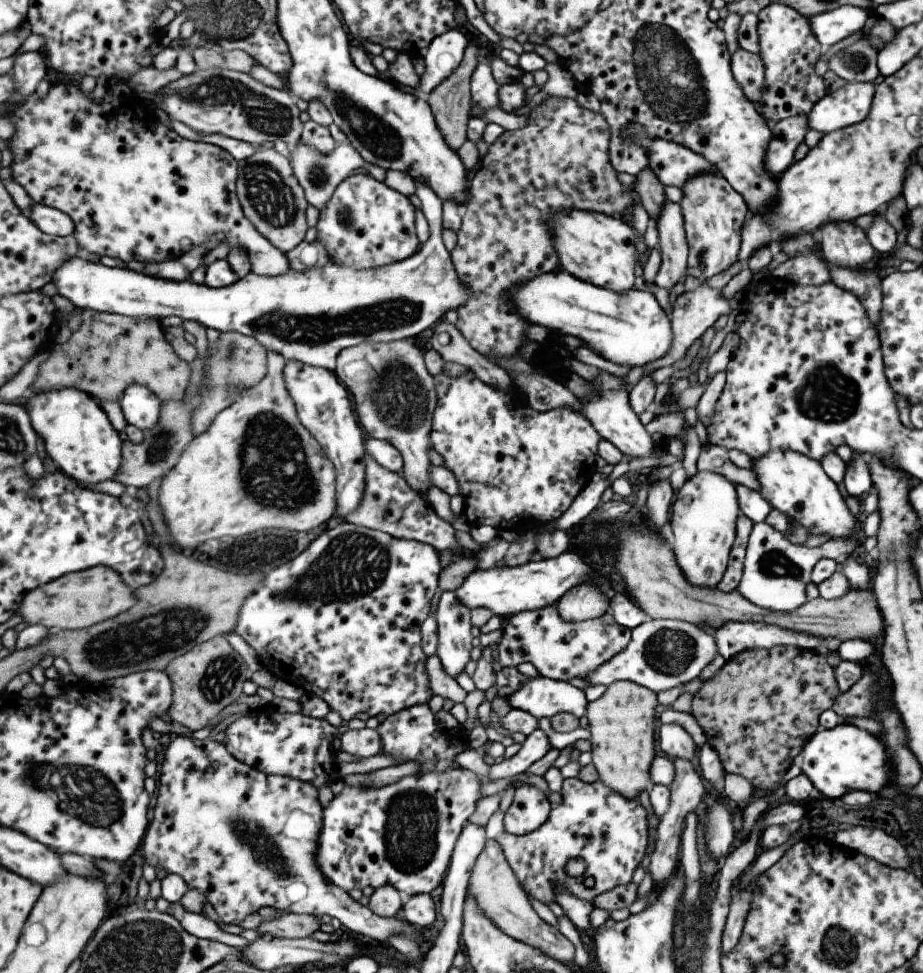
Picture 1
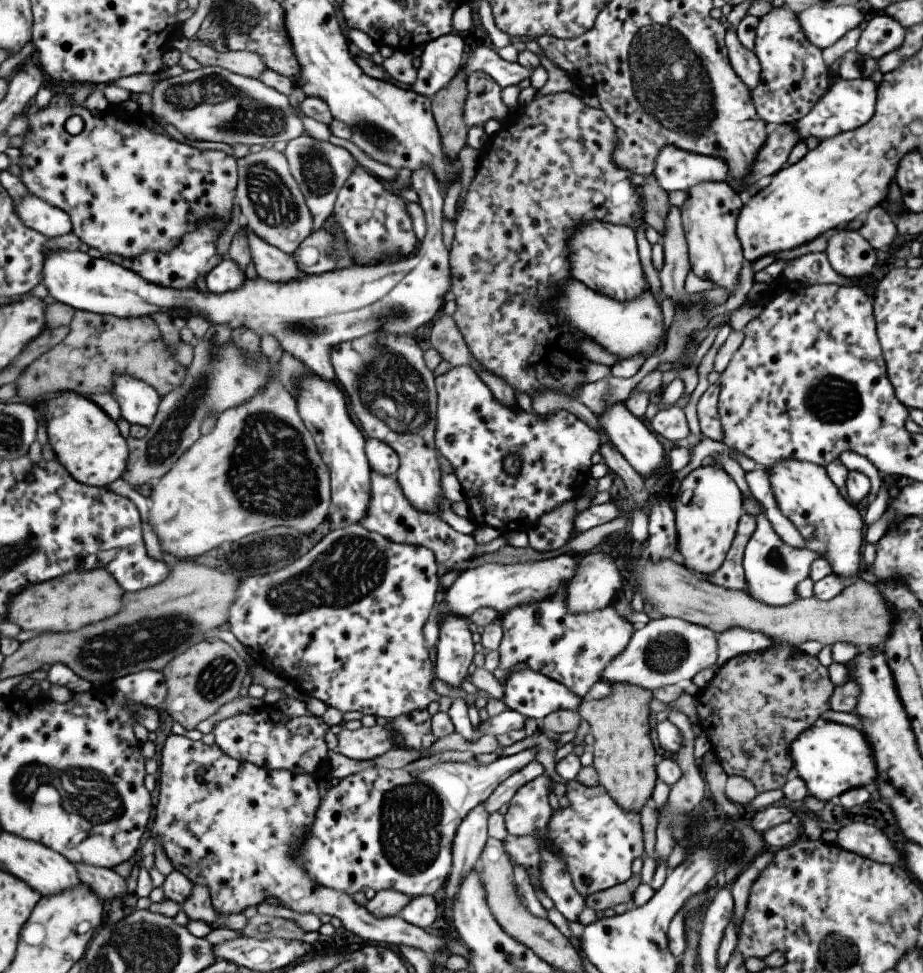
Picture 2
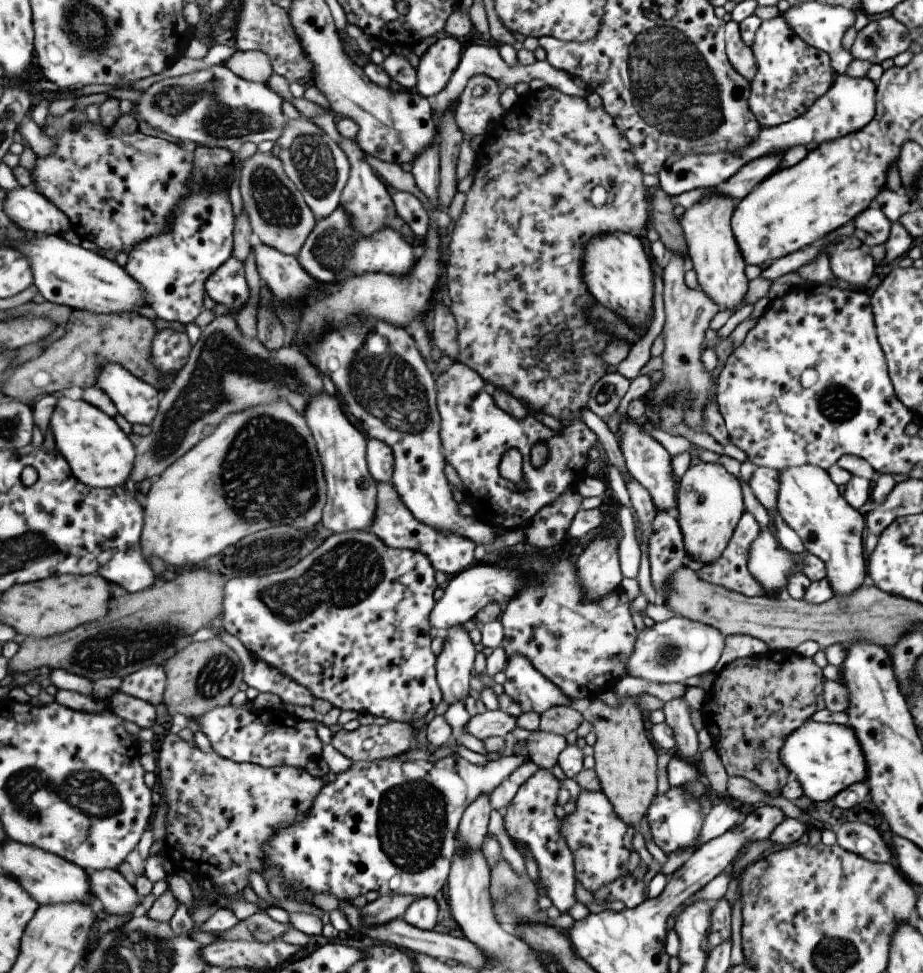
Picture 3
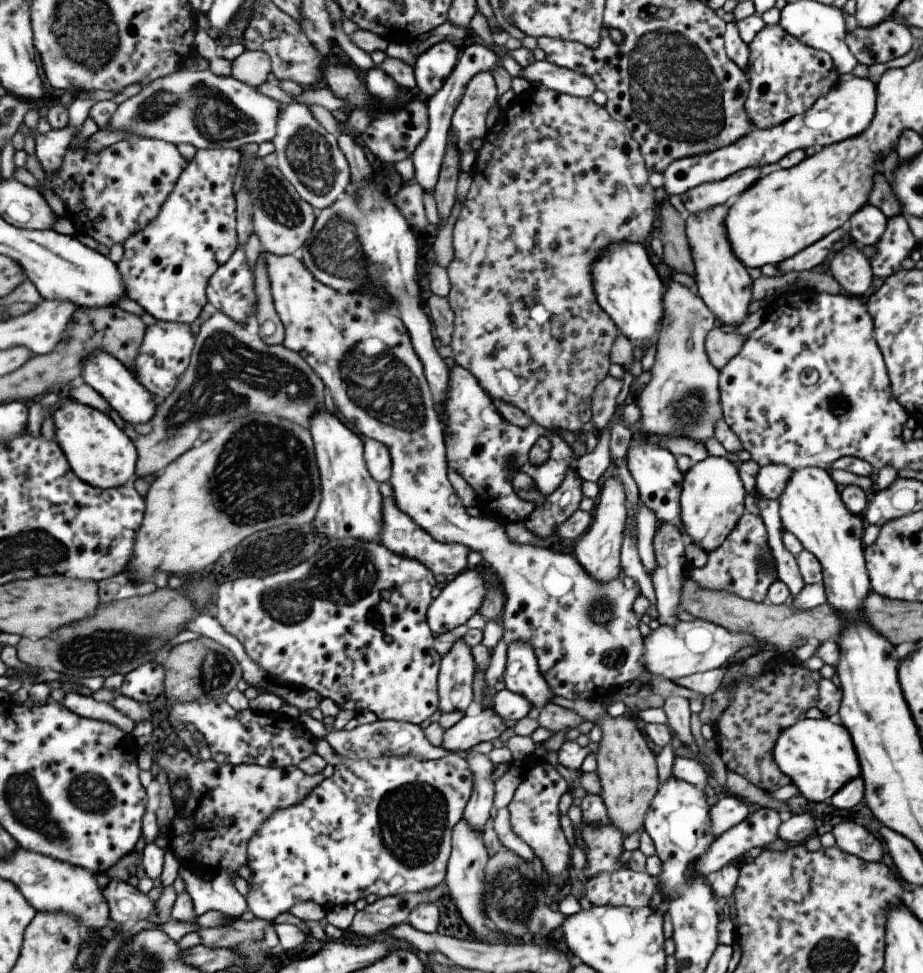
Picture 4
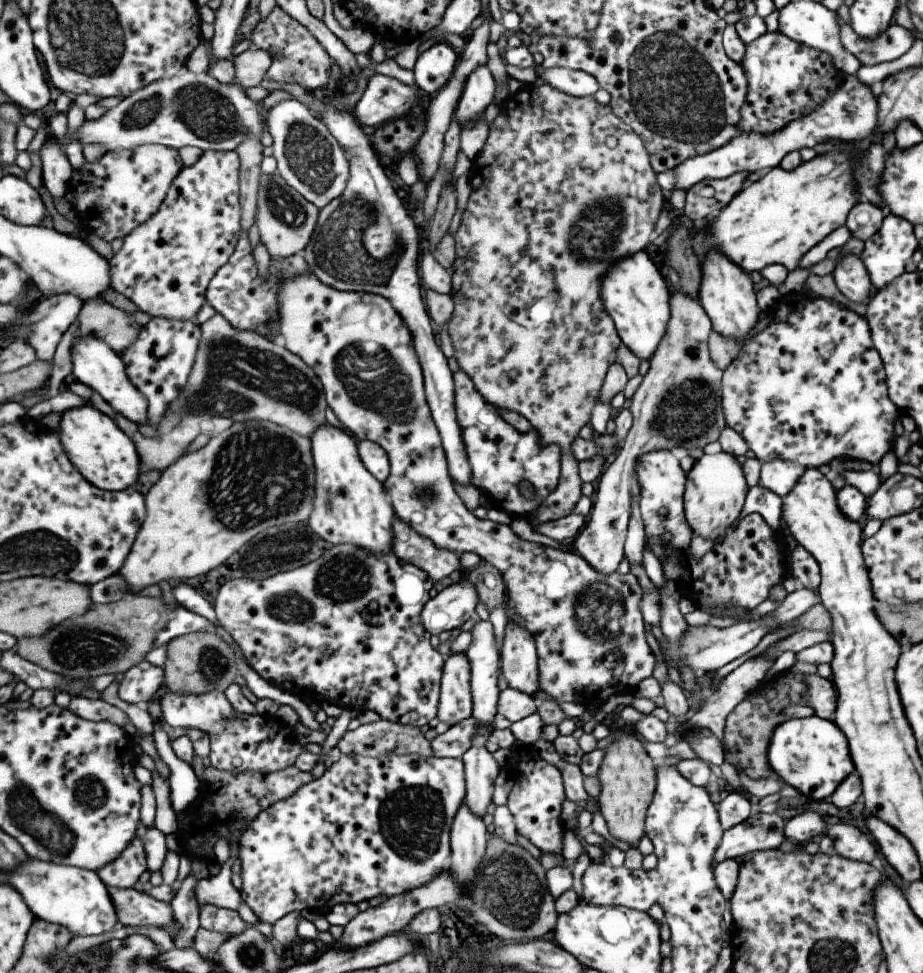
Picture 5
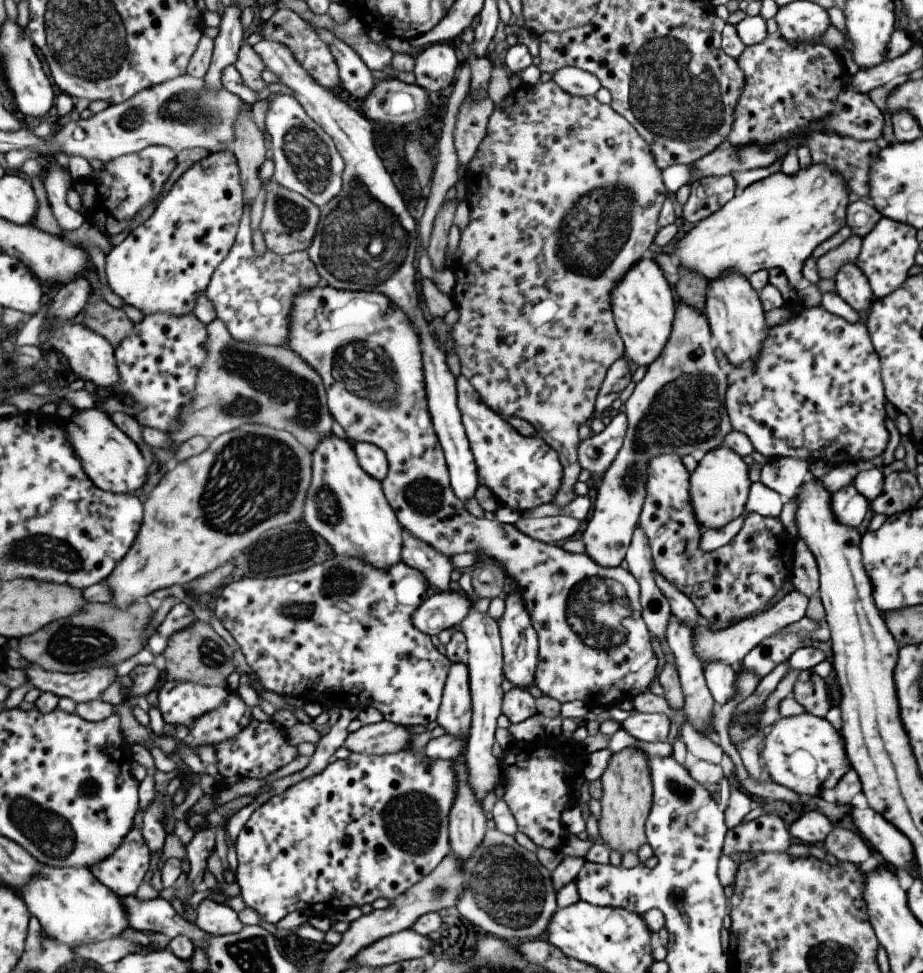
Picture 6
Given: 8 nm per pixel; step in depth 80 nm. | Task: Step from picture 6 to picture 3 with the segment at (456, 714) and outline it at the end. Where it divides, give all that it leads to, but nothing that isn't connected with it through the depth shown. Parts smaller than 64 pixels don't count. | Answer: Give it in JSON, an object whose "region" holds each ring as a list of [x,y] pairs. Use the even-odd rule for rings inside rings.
{"region":[[[462,625],[449,627],[443,638],[441,650],[434,662],[435,678],[442,700],[450,705],[456,700],[463,701],[468,696],[476,652]]]}

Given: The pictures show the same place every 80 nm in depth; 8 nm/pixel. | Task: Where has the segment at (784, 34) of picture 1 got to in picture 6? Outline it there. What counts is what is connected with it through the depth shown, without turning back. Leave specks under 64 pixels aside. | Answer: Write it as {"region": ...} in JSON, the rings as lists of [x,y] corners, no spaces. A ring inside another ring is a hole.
{"region":[[[778,34],[765,37],[758,43],[744,47],[736,58],[744,76],[744,87],[734,108],[734,121],[724,144],[732,147],[758,144],[768,147],[772,142],[786,139],[791,133],[797,133],[802,142],[798,146],[808,148],[813,163],[826,164],[833,167],[846,182],[849,195],[867,200],[869,185],[868,174],[870,166],[881,150],[881,143],[876,141],[855,141],[842,137],[822,128],[820,122],[829,112],[832,112],[839,91],[851,82],[851,75],[840,60],[840,55],[831,48],[821,44],[790,43]]]}

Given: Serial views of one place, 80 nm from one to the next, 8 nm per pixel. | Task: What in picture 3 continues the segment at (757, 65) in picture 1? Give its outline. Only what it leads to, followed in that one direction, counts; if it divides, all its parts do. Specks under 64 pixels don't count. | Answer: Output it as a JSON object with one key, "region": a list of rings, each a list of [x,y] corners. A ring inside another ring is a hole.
{"region":[[[731,20],[724,23],[724,51],[730,65],[751,82],[756,73],[755,59],[752,50],[740,39],[738,23]]]}

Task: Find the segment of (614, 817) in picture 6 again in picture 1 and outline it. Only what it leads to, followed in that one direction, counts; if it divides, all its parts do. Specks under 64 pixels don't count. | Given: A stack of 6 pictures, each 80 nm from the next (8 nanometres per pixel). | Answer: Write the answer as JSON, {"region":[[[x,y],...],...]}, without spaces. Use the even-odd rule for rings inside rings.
{"region":[[[631,681],[609,683],[599,698],[587,703],[584,716],[590,732],[591,763],[598,779],[624,798],[637,799],[639,792],[651,786],[648,770],[658,753],[653,731],[657,703],[652,690]]]}

